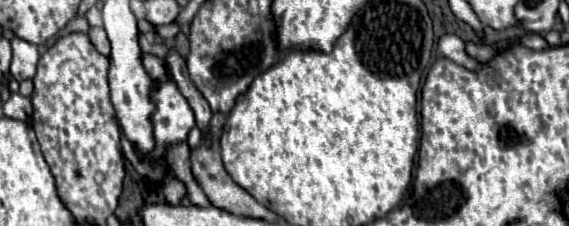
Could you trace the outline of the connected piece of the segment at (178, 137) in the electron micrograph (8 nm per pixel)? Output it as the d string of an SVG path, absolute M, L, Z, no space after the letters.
M174 80L166 84L156 82L152 90L152 102L156 104L156 112L152 118L156 150L152 156L142 160L162 162L166 146L188 138L188 132L194 126L194 112L190 110L186 98L180 94Z

